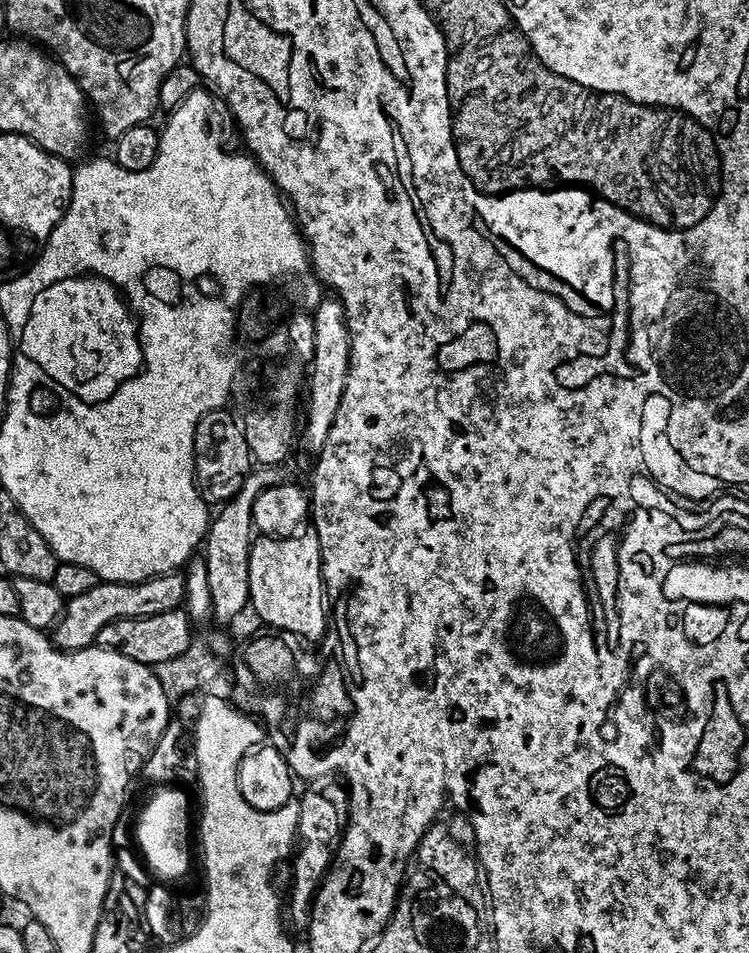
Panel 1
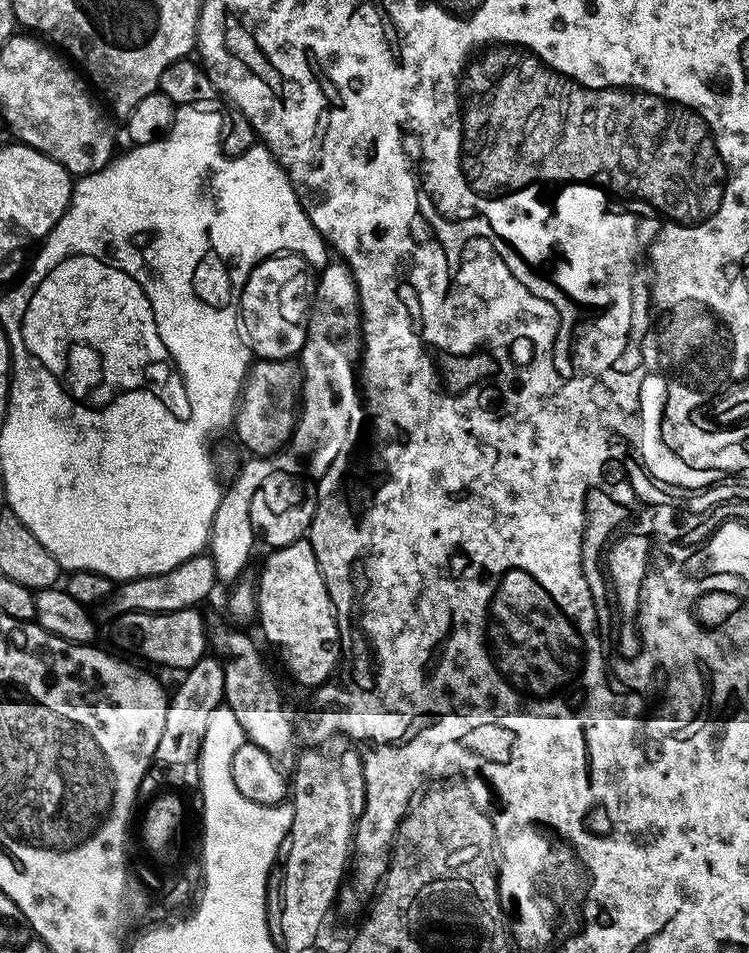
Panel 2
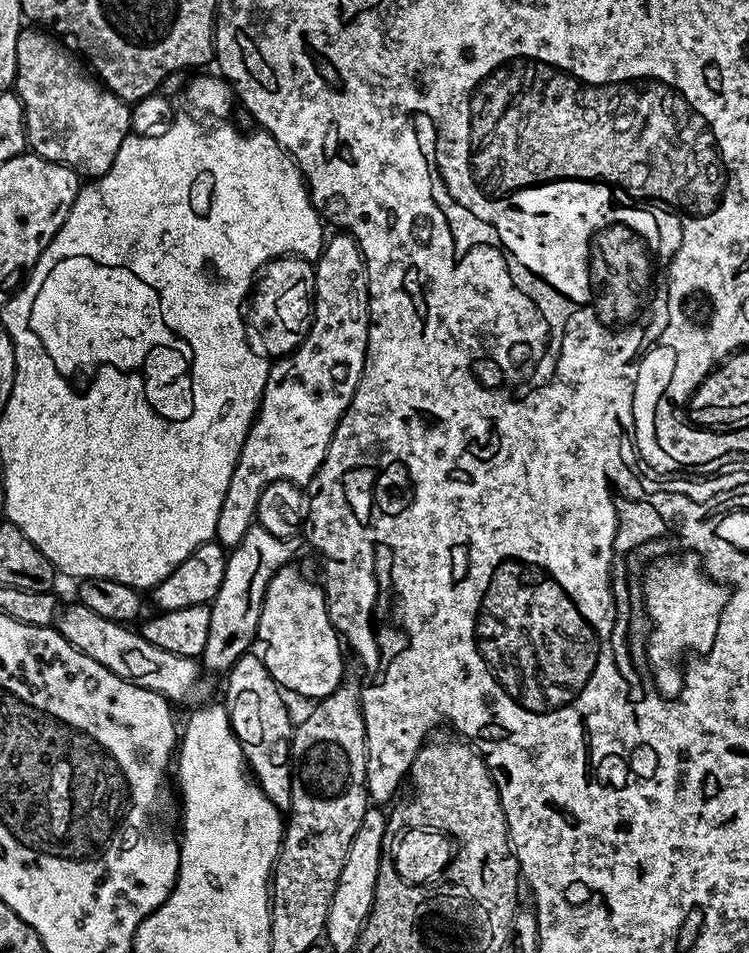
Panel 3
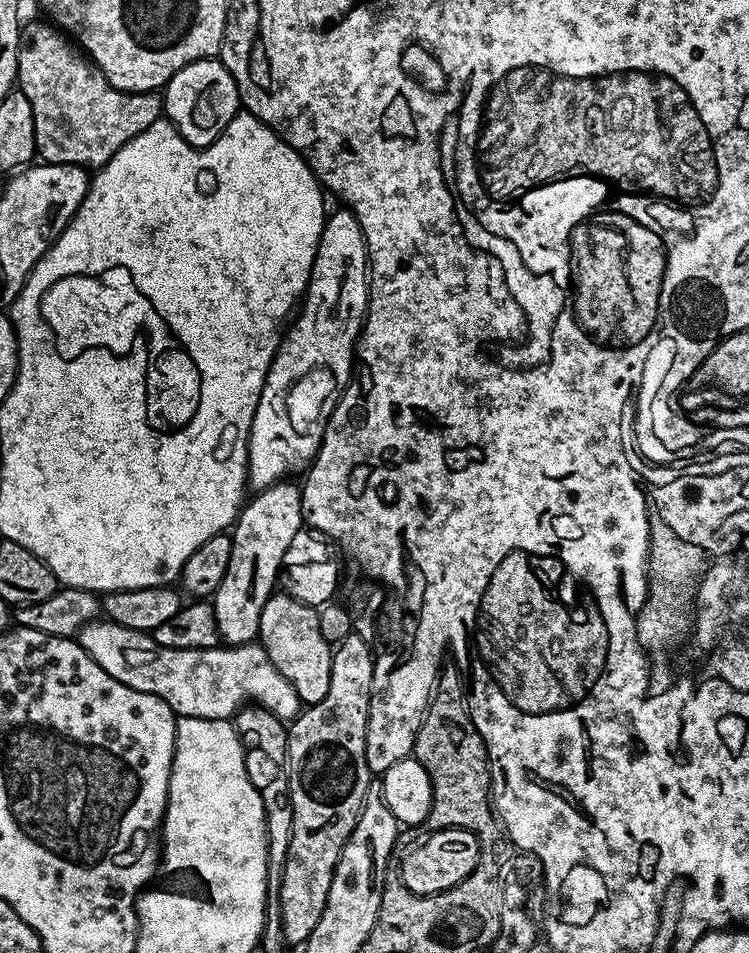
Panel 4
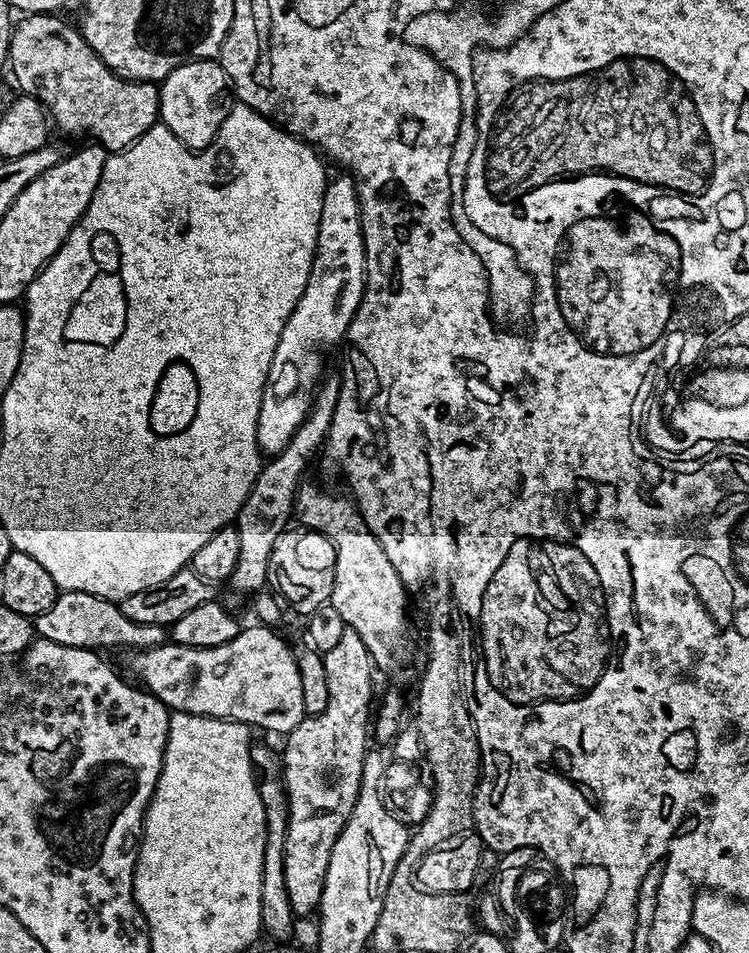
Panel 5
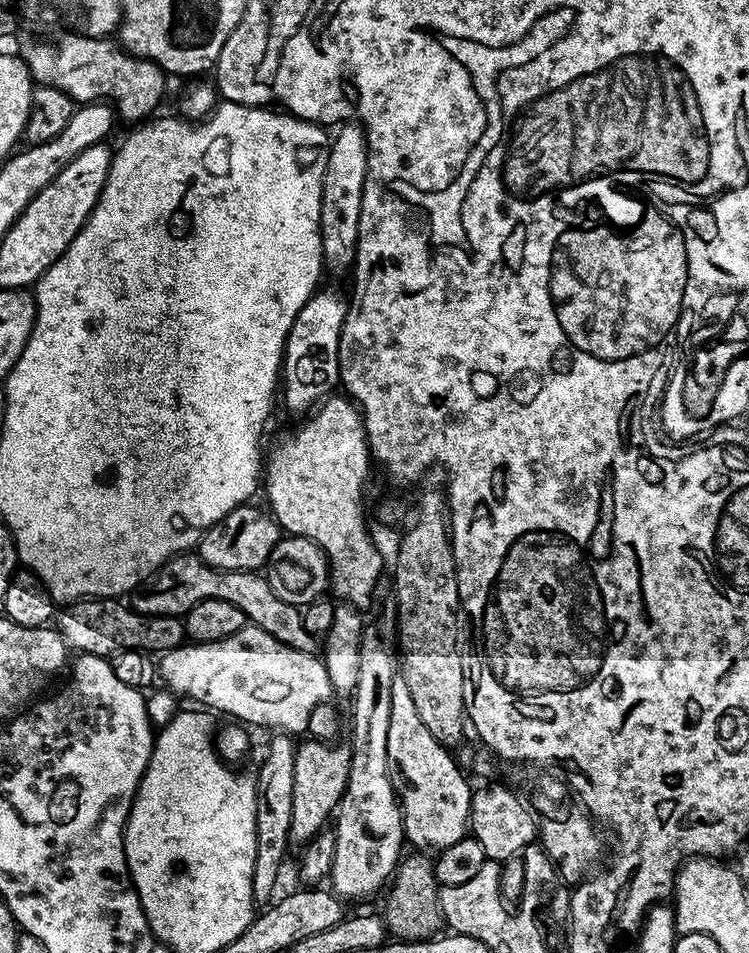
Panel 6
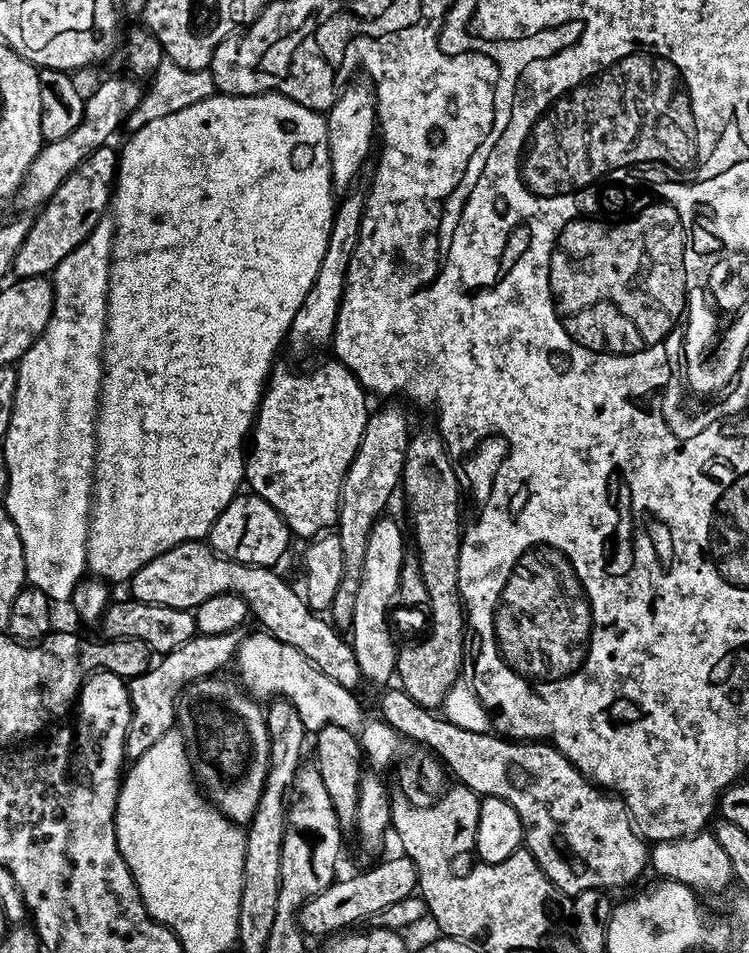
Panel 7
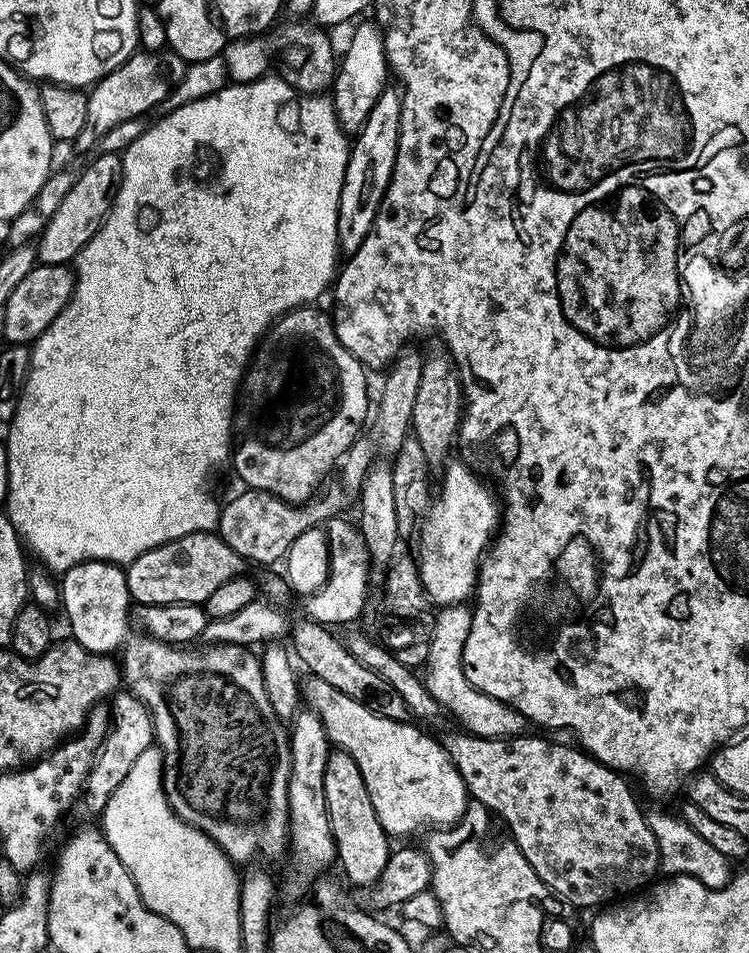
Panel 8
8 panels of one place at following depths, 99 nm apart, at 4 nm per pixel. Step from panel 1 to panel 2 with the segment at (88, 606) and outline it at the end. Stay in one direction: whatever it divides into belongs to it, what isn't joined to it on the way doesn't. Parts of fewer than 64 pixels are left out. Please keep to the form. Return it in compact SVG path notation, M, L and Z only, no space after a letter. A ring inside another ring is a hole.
M201 554L186 558L174 570L166 570L157 576L143 576L137 580L125 580L110 597L113 613L121 612L173 612L183 608L203 605L203 600L218 587L216 567L211 555Z

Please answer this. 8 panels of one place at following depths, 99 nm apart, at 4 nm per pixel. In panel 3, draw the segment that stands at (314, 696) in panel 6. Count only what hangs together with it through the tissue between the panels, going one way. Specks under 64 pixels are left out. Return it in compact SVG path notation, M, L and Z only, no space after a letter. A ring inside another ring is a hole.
M79 602L71 603L59 609L54 627L66 642L70 642L70 646L74 646L74 650L82 650L86 658L94 658L94 662L106 666L106 670L118 674L118 678L154 690L169 702L184 700L195 690L202 668L193 657L170 654L170 650L162 650L154 646L154 642L146 642L139 631L132 629L131 632L131 627L102 618L102 614L94 614L94 610Z

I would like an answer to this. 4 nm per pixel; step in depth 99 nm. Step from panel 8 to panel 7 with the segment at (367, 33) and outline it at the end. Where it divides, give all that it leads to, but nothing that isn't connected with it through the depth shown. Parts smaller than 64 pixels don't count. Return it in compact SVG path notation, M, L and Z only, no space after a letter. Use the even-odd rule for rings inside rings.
M349 83L344 92L326 113L326 142L330 154L330 174L332 187L344 194L353 187L356 175L364 168L368 155L372 152L372 139L377 139L376 94L371 83ZM352 184L352 185L351 185Z

